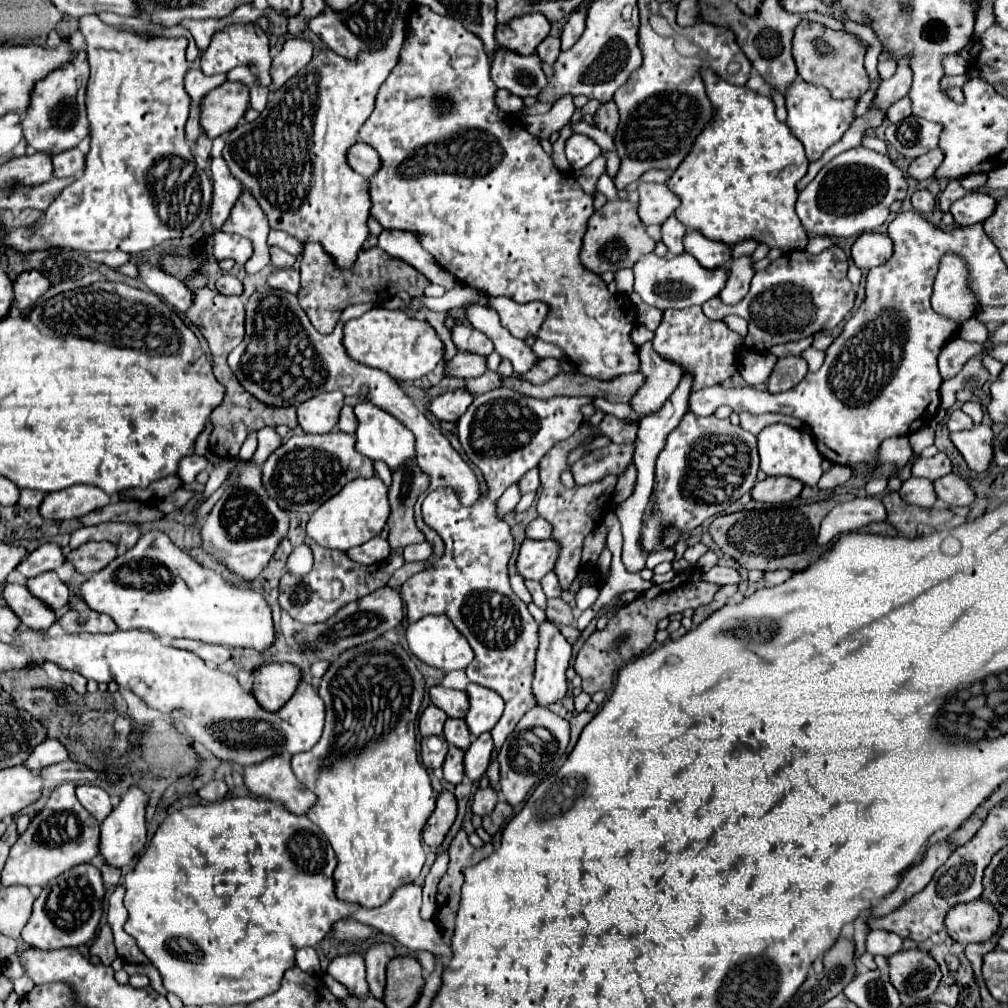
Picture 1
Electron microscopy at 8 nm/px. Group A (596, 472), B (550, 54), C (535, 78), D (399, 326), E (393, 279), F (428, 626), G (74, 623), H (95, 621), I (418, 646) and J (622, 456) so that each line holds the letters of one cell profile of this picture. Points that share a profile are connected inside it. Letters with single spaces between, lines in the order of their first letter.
A J
B
C
D
E
F I
G H

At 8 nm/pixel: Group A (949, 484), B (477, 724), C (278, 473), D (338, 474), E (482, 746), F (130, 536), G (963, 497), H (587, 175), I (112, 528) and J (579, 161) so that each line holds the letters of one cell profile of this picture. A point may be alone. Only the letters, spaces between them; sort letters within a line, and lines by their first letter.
A G
B
C D
E
F I
H
J

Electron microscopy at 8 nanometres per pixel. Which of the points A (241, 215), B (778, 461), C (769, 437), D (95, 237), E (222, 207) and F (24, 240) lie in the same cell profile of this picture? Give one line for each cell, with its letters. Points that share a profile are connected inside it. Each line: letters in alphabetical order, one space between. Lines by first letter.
A
B C
D F
E

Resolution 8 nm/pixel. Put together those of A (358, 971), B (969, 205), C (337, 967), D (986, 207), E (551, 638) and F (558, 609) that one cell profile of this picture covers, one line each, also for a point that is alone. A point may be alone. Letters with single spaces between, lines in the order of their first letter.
A C
B D
E
F

